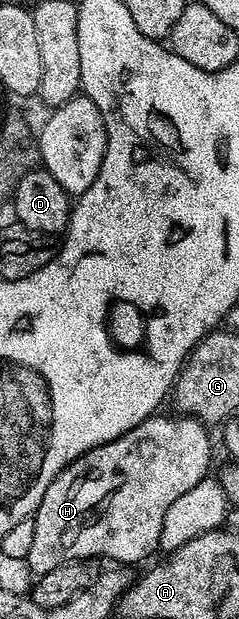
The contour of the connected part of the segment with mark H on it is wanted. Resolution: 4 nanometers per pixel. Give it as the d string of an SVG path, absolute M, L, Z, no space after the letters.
M164 414L143 419L122 437L86 452L58 473L50 489L46 489L34 516L34 542L26 560L27 570L29 567L33 576L44 575L65 559L99 557L101 560L113 559L111 562L116 565L133 565L142 562L147 555L157 553L166 511L182 493L209 478L208 466L212 463L209 428L199 419Z

